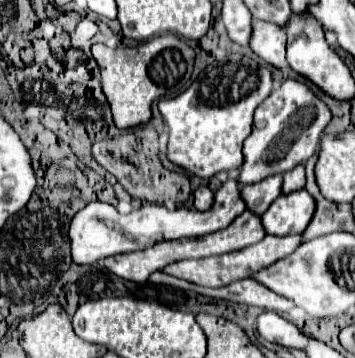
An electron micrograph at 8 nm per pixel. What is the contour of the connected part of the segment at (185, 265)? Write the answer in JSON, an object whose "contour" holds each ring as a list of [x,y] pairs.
{"contour":[[[296,234],[296,236],[266,236],[262,242],[258,244],[252,244],[248,248],[242,248],[242,250],[236,250],[236,252],[228,252],[228,254],[220,254],[220,256],[208,256],[208,258],[198,258],[198,260],[180,260],[180,262],[174,262],[174,264],[168,264],[162,272],[164,274],[170,274],[170,276],[176,276],[176,278],[184,278],[192,284],[200,284],[200,286],[226,286],[234,280],[240,280],[240,278],[248,278],[252,272],[258,272],[260,268],[266,268],[270,264],[274,264],[276,260],[284,258],[284,256],[290,256],[300,244],[302,234]]]}

